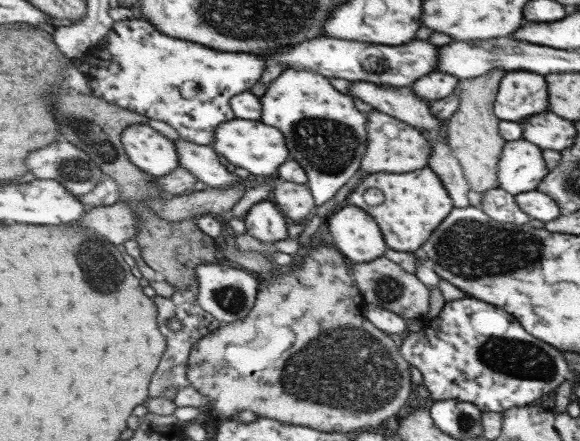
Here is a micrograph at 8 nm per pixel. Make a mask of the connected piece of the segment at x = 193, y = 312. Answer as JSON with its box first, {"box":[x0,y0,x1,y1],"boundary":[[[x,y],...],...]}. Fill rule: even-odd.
{"box":[150,277,223,408],"boundary":[[[197,277],[196,281],[187,289],[174,287],[174,290],[175,292],[169,298],[159,295],[153,297],[158,307],[159,328],[162,330],[163,335],[166,335],[168,346],[166,353],[163,354],[162,362],[159,364],[157,373],[155,373],[155,379],[153,379],[153,383],[151,383],[150,395],[151,397],[161,397],[168,389],[174,387],[174,389],[178,389],[174,399],[174,403],[177,406],[195,408],[203,407],[203,405],[209,406],[210,401],[208,397],[203,395],[202,392],[190,382],[188,376],[190,353],[206,335],[218,333],[223,323],[219,322],[214,315],[211,315],[211,312],[205,311],[198,302],[199,282]],[[173,318],[181,323],[183,327],[181,331],[175,332],[167,327],[167,321]]]}

